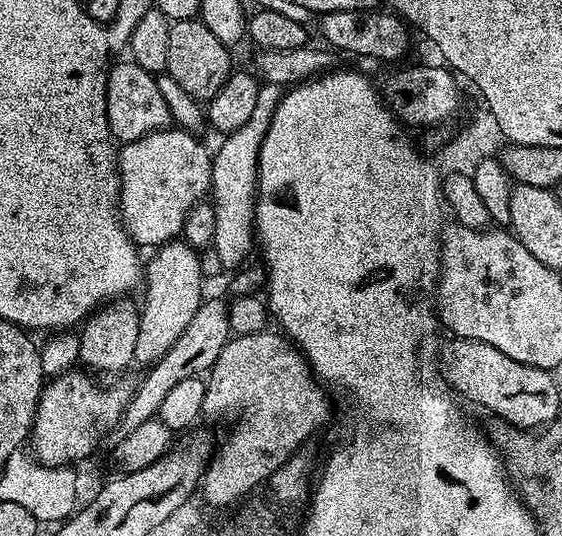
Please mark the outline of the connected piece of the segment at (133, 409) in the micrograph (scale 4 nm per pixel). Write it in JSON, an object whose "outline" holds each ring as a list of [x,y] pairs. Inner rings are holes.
{"outline":[[[218,298],[212,299],[211,302],[210,299],[203,301],[196,316],[192,318],[192,324],[188,324],[188,328],[184,330],[180,340],[153,368],[145,371],[146,379],[139,384],[138,391],[129,395],[126,408],[122,411],[121,433],[123,435],[131,434],[149,418],[155,417],[160,404],[164,404],[164,396],[168,396],[168,392],[172,392],[172,388],[176,388],[176,384],[180,384],[180,380],[209,371],[213,367],[214,361],[220,356],[220,352],[224,352],[224,348],[231,340],[230,311],[227,303],[225,301],[222,303]]]}

